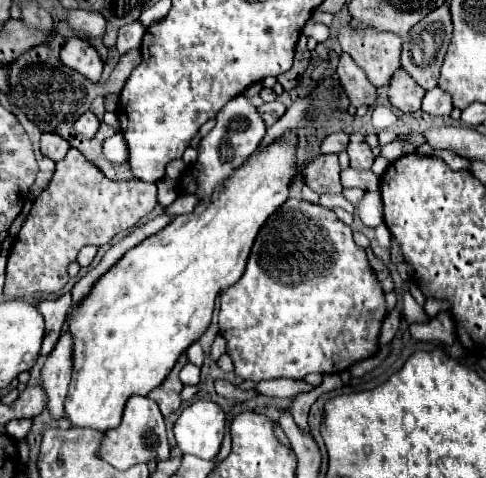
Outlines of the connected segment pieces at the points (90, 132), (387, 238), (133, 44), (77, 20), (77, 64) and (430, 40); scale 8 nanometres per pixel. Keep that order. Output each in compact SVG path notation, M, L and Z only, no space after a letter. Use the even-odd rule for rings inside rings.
M87 111L87 113L83 113L77 121L75 121L75 131L79 133L79 135L83 135L85 139L91 139L91 137L95 137L95 133L97 133L97 129L99 129L99 119L91 113L91 111Z
M384 223L375 229L375 239L377 239L379 247L383 247L385 251L391 249L391 233L389 233L389 229Z
M133 21L125 27L121 27L119 39L117 39L117 45L115 45L117 51L123 55L127 49L139 49L143 33L145 33L145 27L139 21Z
M71 9L67 23L73 31L79 31L88 38L102 40L105 37L105 17L99 11L85 11L85 9Z
M71 37L65 47L61 49L61 63L83 77L87 77L93 83L99 83L101 71L103 71L103 61L99 53L83 39Z
M445 1L441 7L431 11L423 21L419 21L411 31L409 39L403 43L403 53L401 53L401 67L413 75L413 79L429 89L437 85L439 79L439 69L443 65L443 59L447 55L447 47L451 43L453 35L453 21L451 21L451 11L449 11L449 1Z

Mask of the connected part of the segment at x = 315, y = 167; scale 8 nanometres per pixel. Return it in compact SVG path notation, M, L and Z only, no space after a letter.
M319 155L317 159L309 161L303 169L303 181L317 191L319 195L323 193L341 193L341 181L339 181L339 159L337 155Z

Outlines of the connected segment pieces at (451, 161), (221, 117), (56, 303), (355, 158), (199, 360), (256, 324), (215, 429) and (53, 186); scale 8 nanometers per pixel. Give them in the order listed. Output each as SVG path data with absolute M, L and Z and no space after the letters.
M433 151L435 157L443 159L451 169L469 169L469 159L459 159L459 155L451 155L451 151Z
M237 95L233 97L217 115L215 127L209 131L207 137L203 137L203 141L199 143L199 157L195 161L195 165L189 169L187 179L191 181L179 181L179 191L181 193L195 193L199 195L199 199L209 199L211 193L223 185L223 181L239 167L243 165L251 153L257 149L257 145L261 143L263 135L265 135L265 121L261 119L257 107L245 97L245 95Z
M65 293L57 299L51 301L43 301L37 305L41 315L45 317L45 339L43 339L43 347L41 347L41 355L49 355L61 335L61 327L65 323L65 317L69 313L71 307L71 293Z
M351 133L349 135L347 153L351 159L351 167L355 167L355 169L369 169L375 161L375 155L371 153L371 147L365 143L363 133Z
M195 341L189 349L187 349L187 355L189 355L189 361L191 363L195 363L195 365L203 365L203 359L205 359L205 353L203 353L203 349L201 349L201 345L199 345L199 341Z
M287 199L261 227L261 231L257 233L257 239L253 243L245 273L241 275L241 279L227 287L221 293L221 311L219 311L219 333L225 337L227 341L227 353L233 359L235 365L235 373L241 379L251 379L251 381L263 381L263 379L295 379L301 381L307 373L341 373L345 369L349 369L353 363L367 359L371 355L377 353L377 337L379 337L379 329L381 329L381 321L387 315L385 311L385 295L381 291L381 285L373 273L373 269L367 263L365 257L365 249L357 247L353 237L351 237L351 227L341 223L335 213L331 209L325 209L321 205L313 205L307 203L303 199Z
M195 401L191 407L183 409L173 431L181 455L213 459L221 449L225 413L213 401Z
M75 147L69 149L65 159L57 163L55 175L47 189L33 201L33 207L13 243L13 249L9 253L7 261L7 281L3 293L13 299L21 299L33 293L55 293L59 291L67 281L67 265L75 261L77 253L85 245L105 245L111 241L113 235L119 231L125 231L133 227L141 217L153 211L157 205L157 187L155 183L143 183L143 181L111 181L107 179L93 163L89 163Z

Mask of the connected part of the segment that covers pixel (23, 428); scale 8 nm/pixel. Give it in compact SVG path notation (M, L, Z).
M25 419L25 421L9 421L9 423L5 425L5 431L7 431L7 435L11 435L13 439L21 441L21 439L25 439L25 435L29 433L29 427L31 427L31 421L29 421L29 419Z

